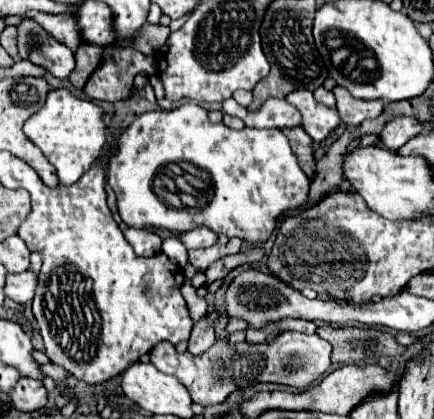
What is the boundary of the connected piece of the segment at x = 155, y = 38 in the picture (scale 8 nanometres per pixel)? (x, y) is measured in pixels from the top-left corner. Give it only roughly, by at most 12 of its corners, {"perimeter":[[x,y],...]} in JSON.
{"perimeter":[[146,23],[132,47],[154,53],[170,37],[170,27]]}

